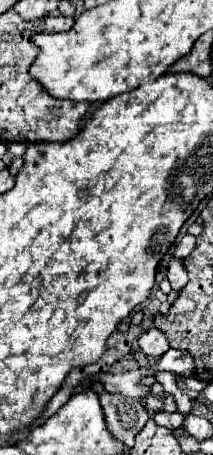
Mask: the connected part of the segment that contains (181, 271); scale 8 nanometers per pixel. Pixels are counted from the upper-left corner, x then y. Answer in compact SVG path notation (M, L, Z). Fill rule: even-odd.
M171 258L169 270L167 270L167 280L171 282L171 288L177 290L177 292L187 284L187 270L183 266L183 260Z

